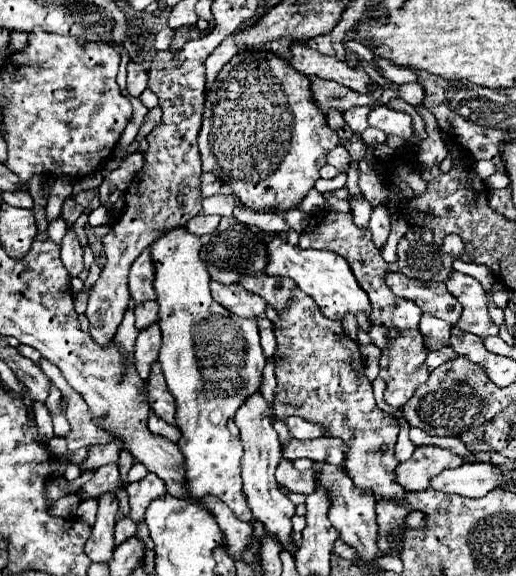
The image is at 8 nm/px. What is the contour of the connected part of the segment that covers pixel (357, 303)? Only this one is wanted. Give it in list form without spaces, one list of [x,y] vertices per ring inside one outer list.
[[[267,236],[265,244],[267,244],[265,272],[273,272],[273,274],[291,278],[305,294],[309,294],[315,300],[315,304],[319,306],[323,316],[327,316],[331,320],[343,320],[343,316],[347,312],[353,312],[353,314],[359,314],[359,312],[369,314],[371,312],[371,304],[369,304],[365,290],[357,284],[349,264],[335,252],[303,250],[299,246],[291,246],[287,240],[283,240],[279,236]]]

